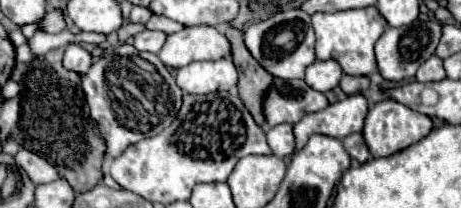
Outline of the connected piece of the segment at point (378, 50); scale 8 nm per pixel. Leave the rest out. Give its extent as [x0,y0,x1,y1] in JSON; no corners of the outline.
[374,21,440,81]

